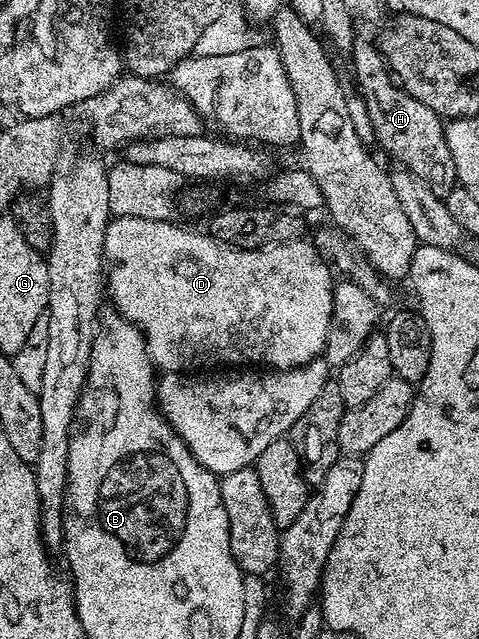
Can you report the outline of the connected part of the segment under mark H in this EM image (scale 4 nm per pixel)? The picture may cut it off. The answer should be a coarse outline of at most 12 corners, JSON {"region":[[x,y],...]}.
{"region":[[357,40],[376,145],[444,198],[458,185],[440,114]]}

